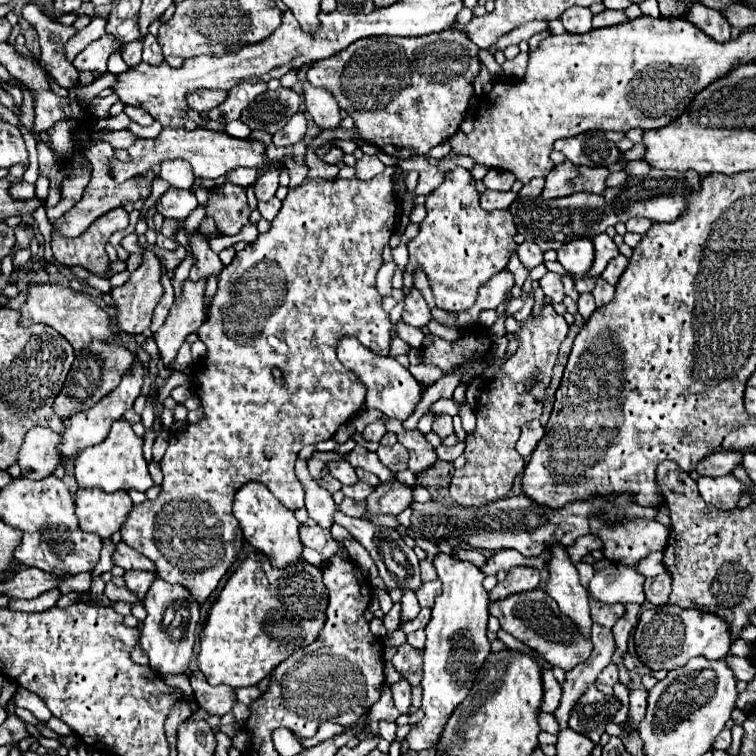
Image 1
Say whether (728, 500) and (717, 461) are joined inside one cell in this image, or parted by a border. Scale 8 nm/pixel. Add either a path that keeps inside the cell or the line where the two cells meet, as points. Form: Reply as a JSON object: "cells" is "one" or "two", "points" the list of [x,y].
{"cells":"two","points":[[701,476],[720,477],[723,475],[733,474]]}

